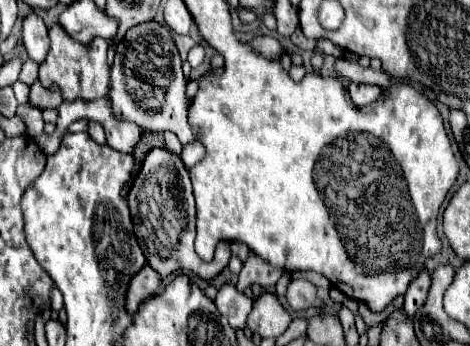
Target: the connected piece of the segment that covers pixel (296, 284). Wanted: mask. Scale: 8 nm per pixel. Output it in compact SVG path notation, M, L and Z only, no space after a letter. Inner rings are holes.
M293 279L289 285L287 285L287 293L285 293L285 299L287 303L291 305L291 309L295 311L301 311L301 309L307 309L313 305L315 301L315 291L317 287L305 279Z

